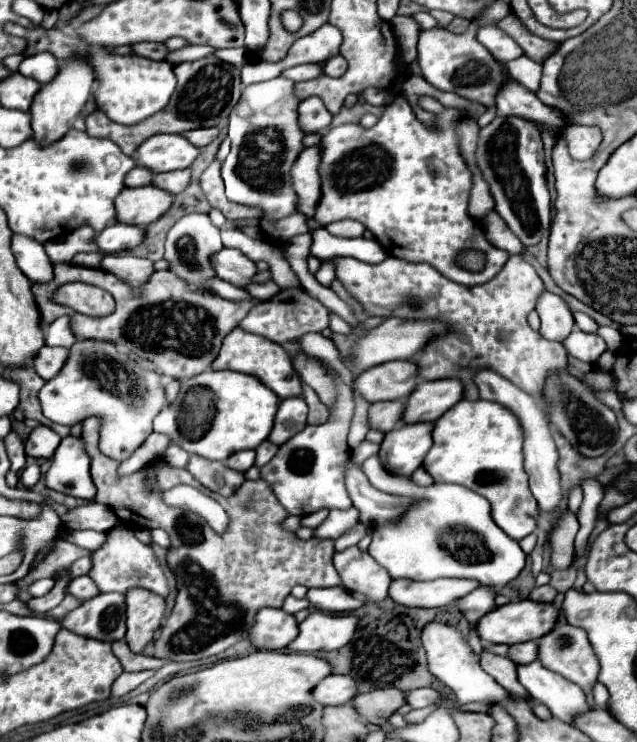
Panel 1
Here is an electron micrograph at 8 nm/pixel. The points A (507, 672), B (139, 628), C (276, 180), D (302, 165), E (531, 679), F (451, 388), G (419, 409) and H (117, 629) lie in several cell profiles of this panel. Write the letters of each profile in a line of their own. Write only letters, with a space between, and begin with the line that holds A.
A
B
C
D
E
F G
H

